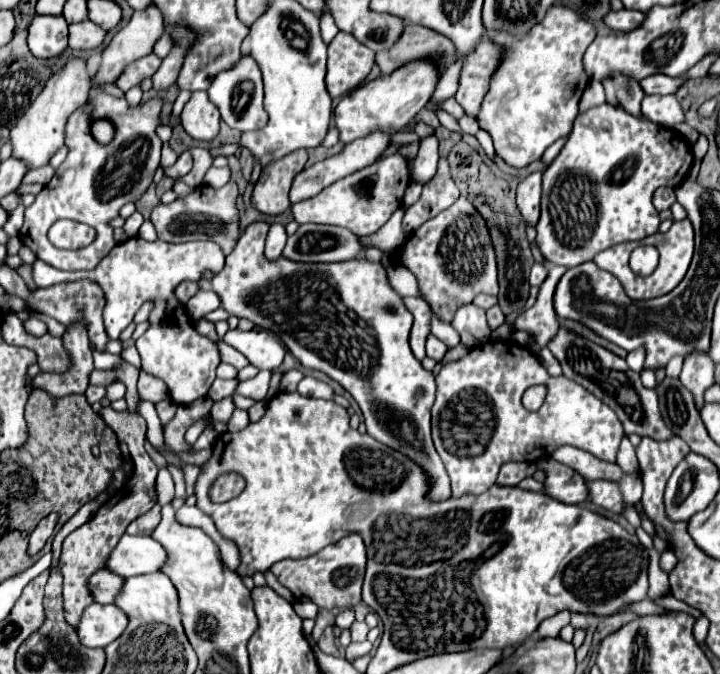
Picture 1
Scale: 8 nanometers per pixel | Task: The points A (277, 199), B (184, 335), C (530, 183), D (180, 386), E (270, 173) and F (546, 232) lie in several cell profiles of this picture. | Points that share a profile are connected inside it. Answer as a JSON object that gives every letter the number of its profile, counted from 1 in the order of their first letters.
{"A":1,"B":2,"C":3,"D":2,"E":1,"F":4}

